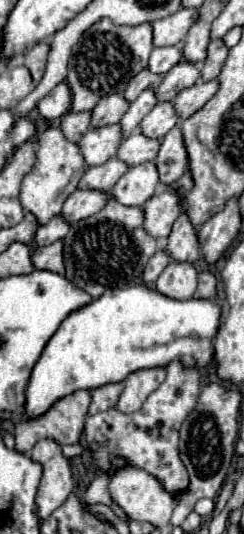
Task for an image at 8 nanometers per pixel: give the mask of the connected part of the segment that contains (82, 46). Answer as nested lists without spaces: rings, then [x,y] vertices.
[[[104,19],[84,31],[72,49],[68,63],[66,81],[72,89],[72,111],[90,111],[102,97],[110,93],[124,93],[130,79],[148,65],[152,47],[150,23],[136,27],[118,27],[112,21]]]

